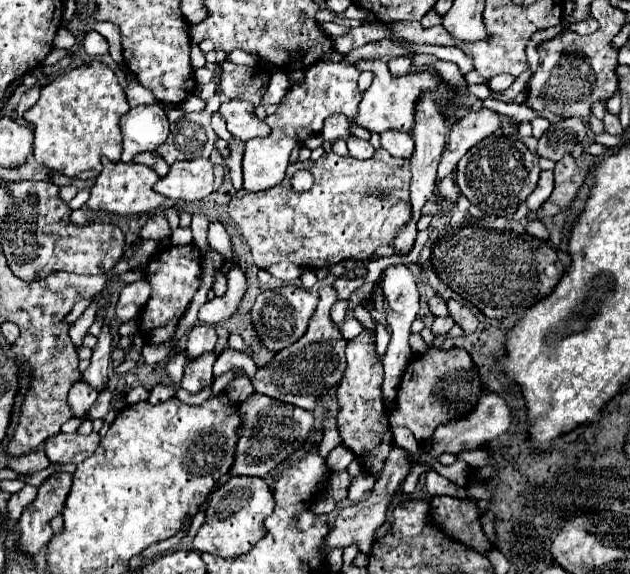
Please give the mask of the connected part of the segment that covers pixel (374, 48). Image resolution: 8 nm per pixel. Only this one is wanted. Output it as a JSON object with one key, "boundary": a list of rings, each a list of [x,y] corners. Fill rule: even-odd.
{"boundary":[[[382,39],[375,43],[367,43],[363,47],[353,49],[349,55],[345,55],[343,61],[323,61],[315,67],[309,67],[305,71],[305,79],[291,87],[283,101],[279,103],[277,111],[269,117],[265,117],[265,123],[271,127],[271,133],[267,137],[255,137],[245,143],[245,157],[243,157],[243,187],[247,191],[263,191],[269,187],[275,187],[283,181],[285,169],[289,165],[289,155],[293,147],[301,147],[315,131],[321,131],[323,121],[331,113],[343,113],[347,117],[355,117],[357,105],[361,101],[361,91],[357,87],[357,79],[361,71],[355,67],[361,59],[387,57],[409,57],[413,51],[405,49],[401,43]]]}

